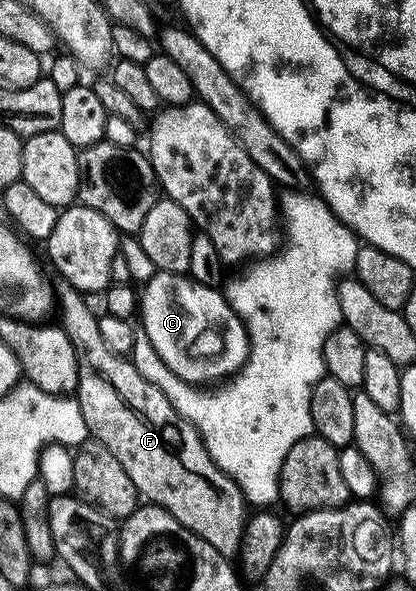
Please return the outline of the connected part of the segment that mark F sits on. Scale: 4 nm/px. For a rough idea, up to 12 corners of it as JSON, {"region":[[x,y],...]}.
{"region":[[59,291],[75,398],[142,500],[236,556],[247,500],[169,399],[107,349],[86,296]]}

